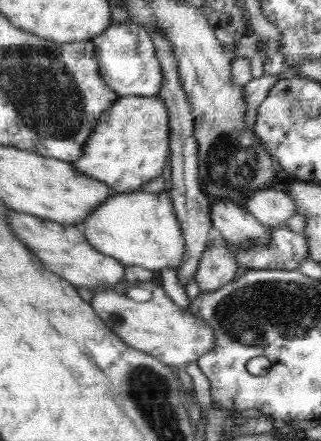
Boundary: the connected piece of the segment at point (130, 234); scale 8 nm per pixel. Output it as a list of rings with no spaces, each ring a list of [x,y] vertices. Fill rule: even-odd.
[[[168,191],[148,193],[124,192],[108,197],[78,226],[88,242],[100,253],[109,255],[124,265],[139,265],[150,271],[164,267],[178,270],[184,259],[184,234],[180,228],[172,198]]]

